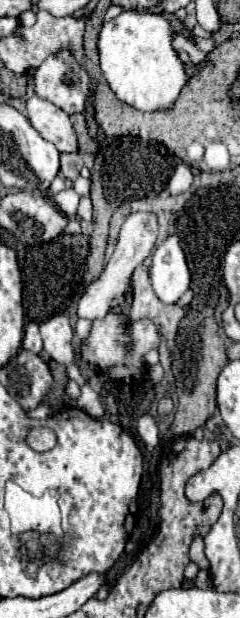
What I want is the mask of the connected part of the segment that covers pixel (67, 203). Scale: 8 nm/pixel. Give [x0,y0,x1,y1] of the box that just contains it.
[53,188,79,218]

